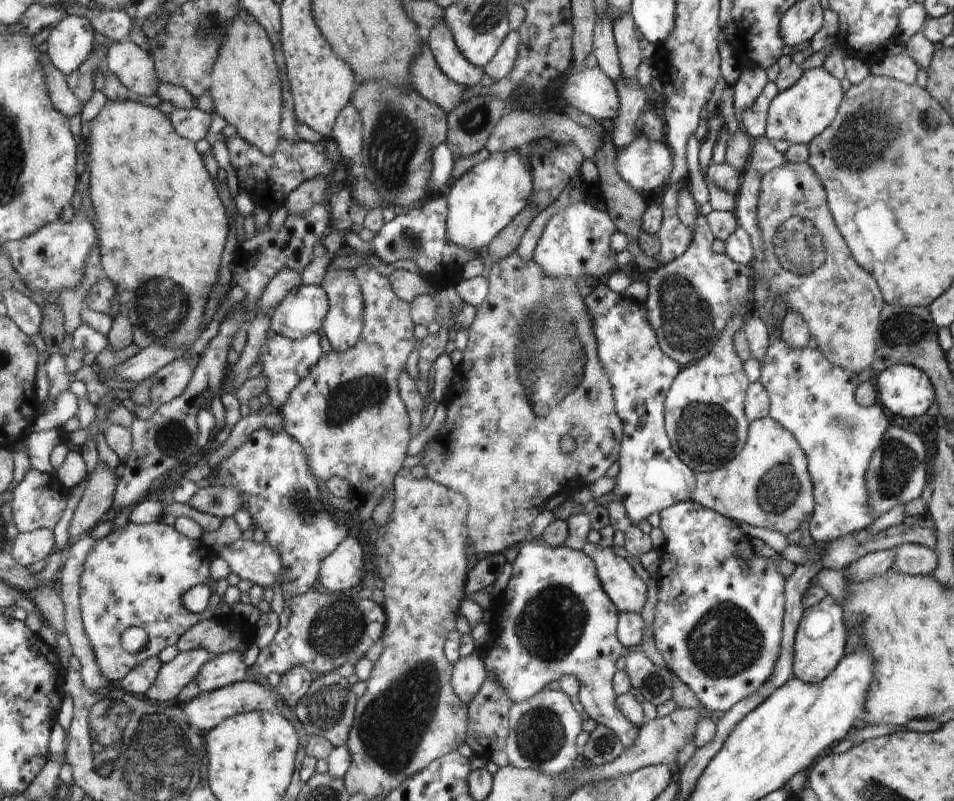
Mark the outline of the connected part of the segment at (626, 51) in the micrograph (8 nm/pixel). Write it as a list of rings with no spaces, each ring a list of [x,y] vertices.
[[[630,11],[613,19],[613,35],[622,75],[638,83],[636,72],[641,64],[641,49],[644,42],[636,30]]]

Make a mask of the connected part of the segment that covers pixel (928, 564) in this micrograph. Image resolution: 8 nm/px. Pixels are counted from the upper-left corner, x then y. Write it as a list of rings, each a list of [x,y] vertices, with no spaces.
[[[903,544],[894,549],[896,560],[892,570],[912,576],[927,576],[937,570],[937,552],[919,544]]]

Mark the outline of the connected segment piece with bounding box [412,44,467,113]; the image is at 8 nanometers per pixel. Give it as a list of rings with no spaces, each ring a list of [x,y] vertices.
[[[427,44],[422,48],[422,54],[414,62],[412,82],[416,90],[428,100],[450,113],[461,103],[462,92],[466,91],[461,84],[450,80],[446,73],[438,68],[433,52]]]

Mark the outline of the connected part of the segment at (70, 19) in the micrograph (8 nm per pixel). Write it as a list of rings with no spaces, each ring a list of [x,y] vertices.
[[[68,15],[52,30],[45,48],[54,64],[68,77],[93,55],[96,33],[94,22],[86,16]]]

